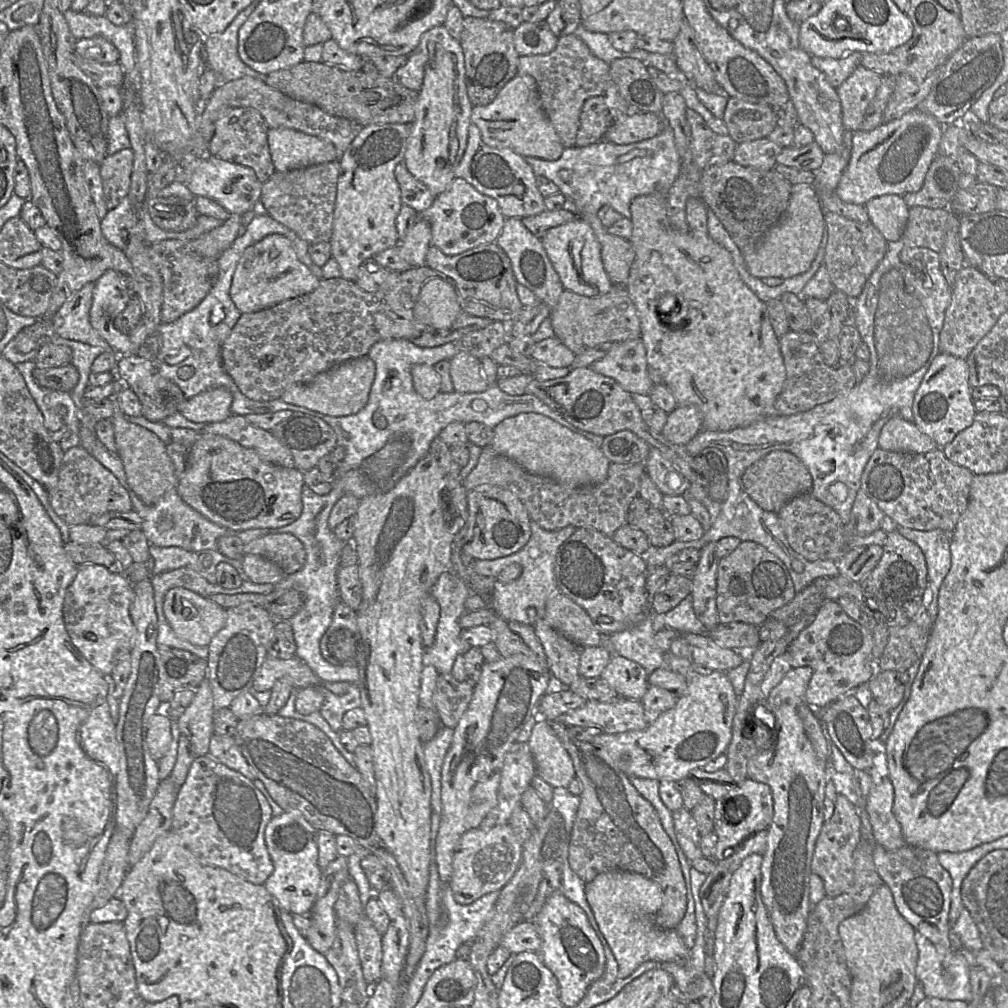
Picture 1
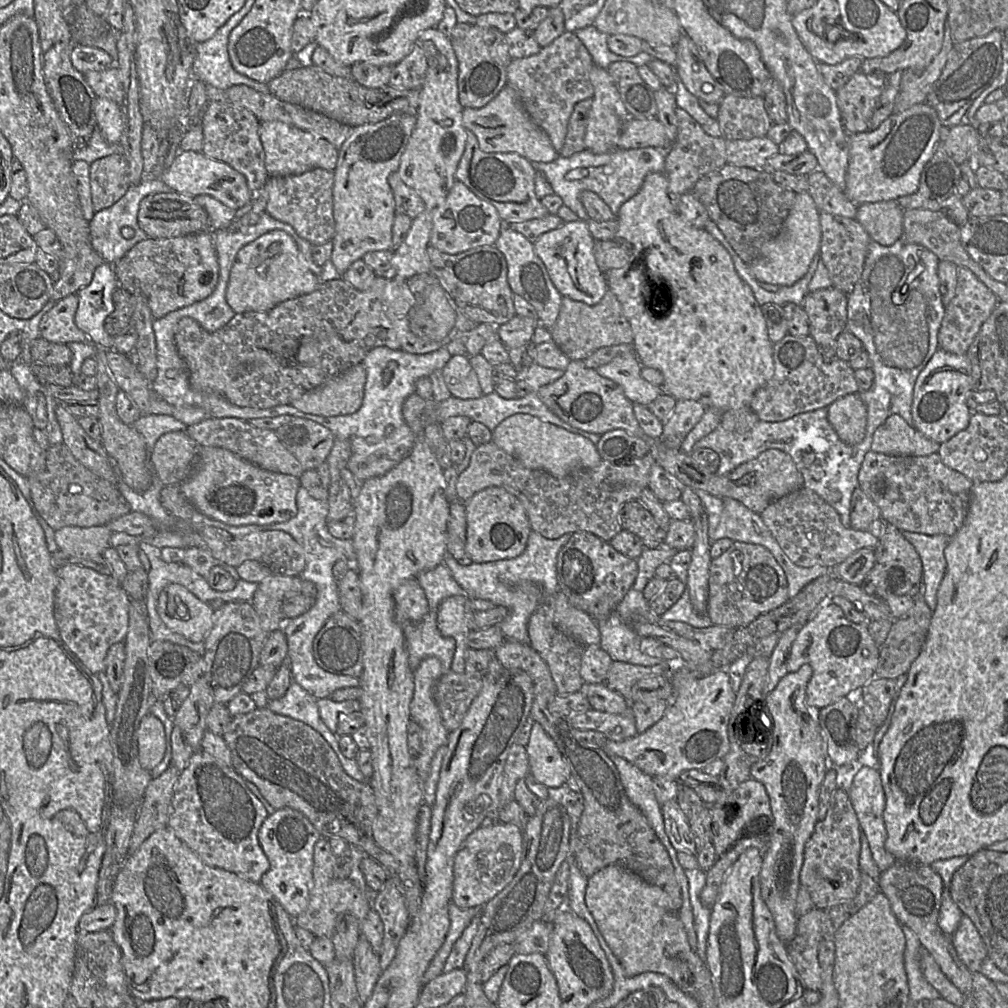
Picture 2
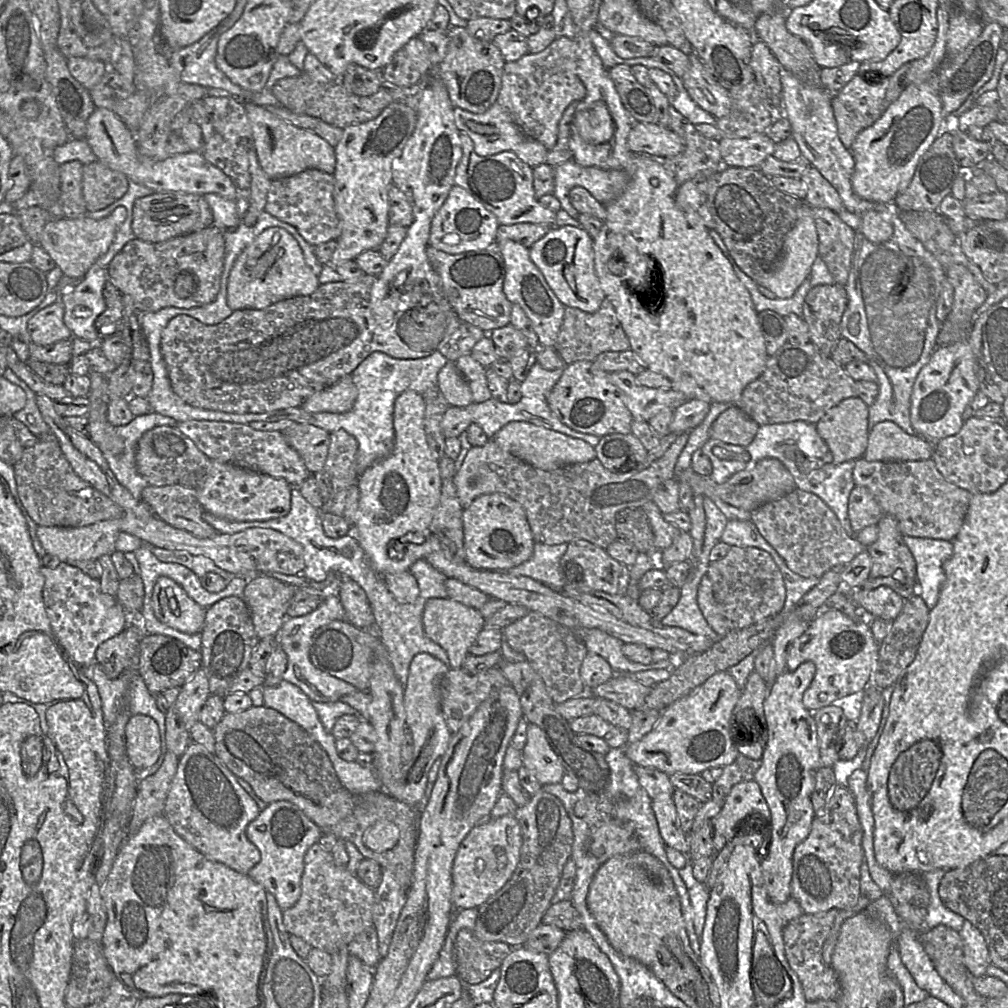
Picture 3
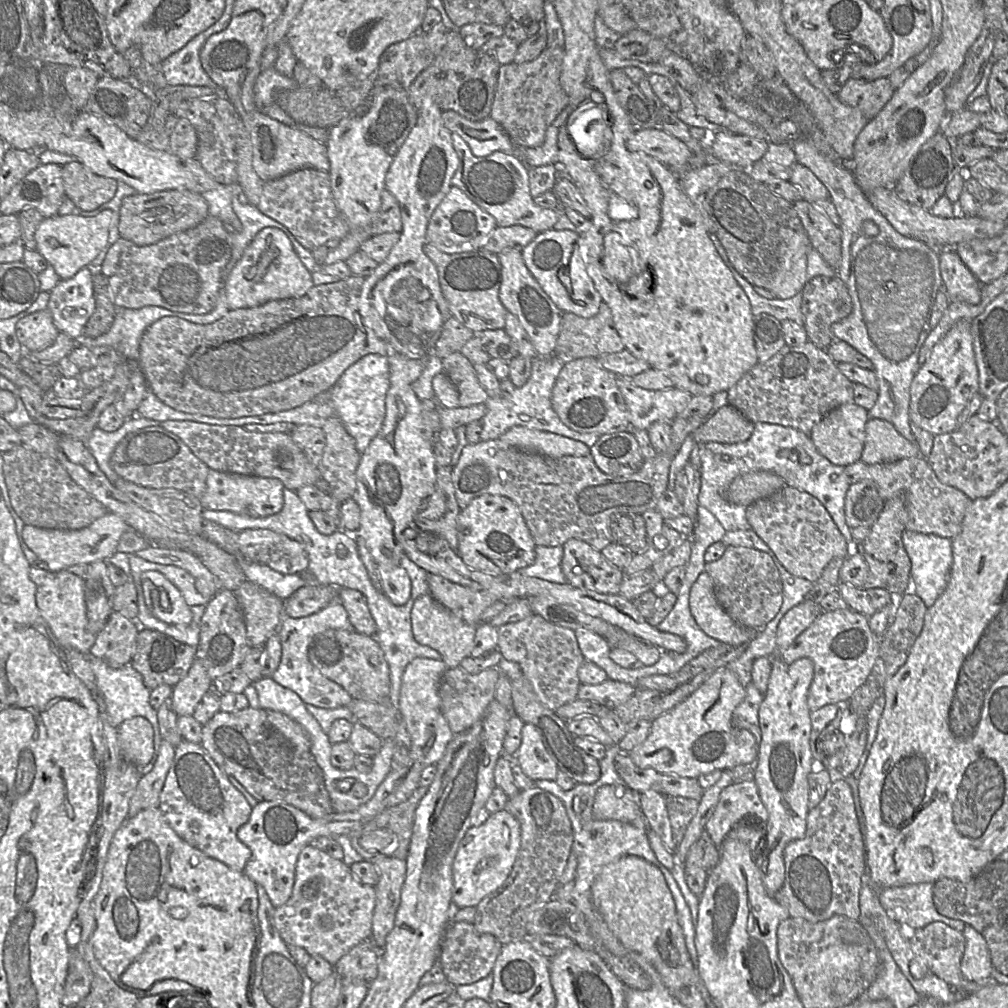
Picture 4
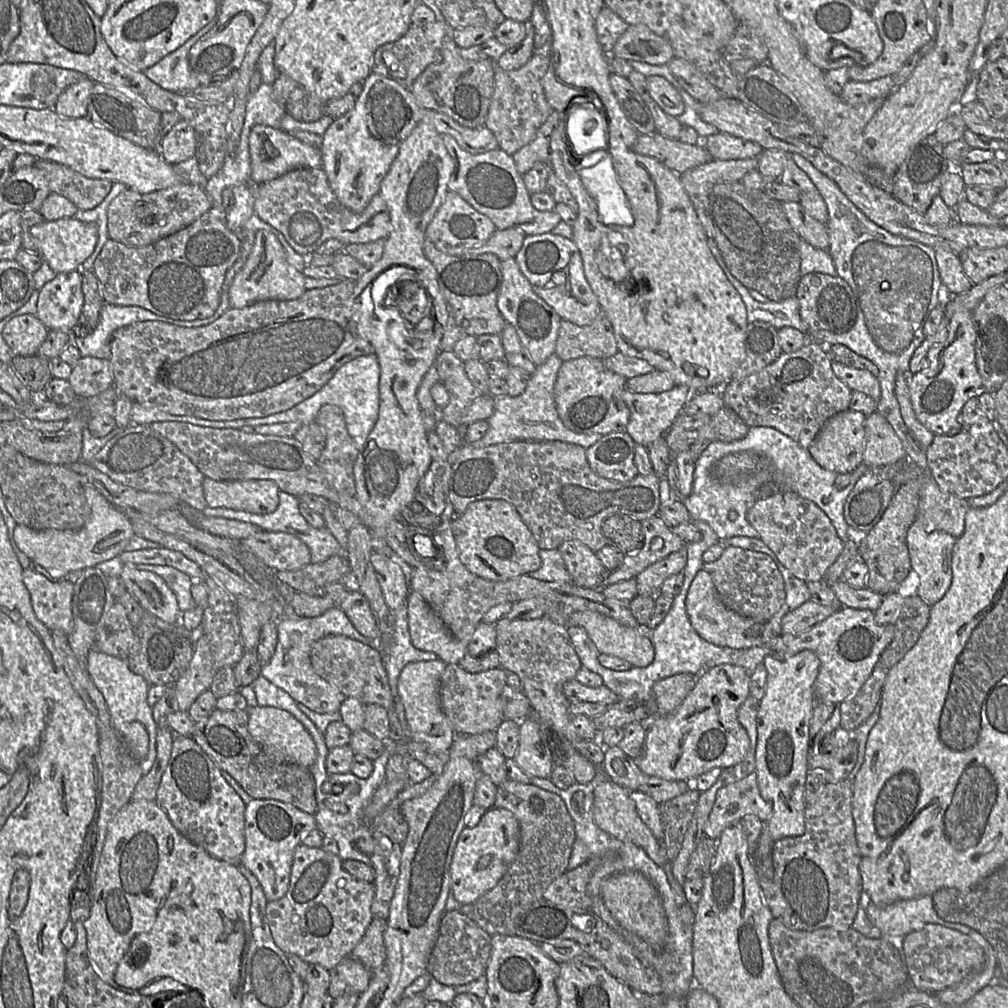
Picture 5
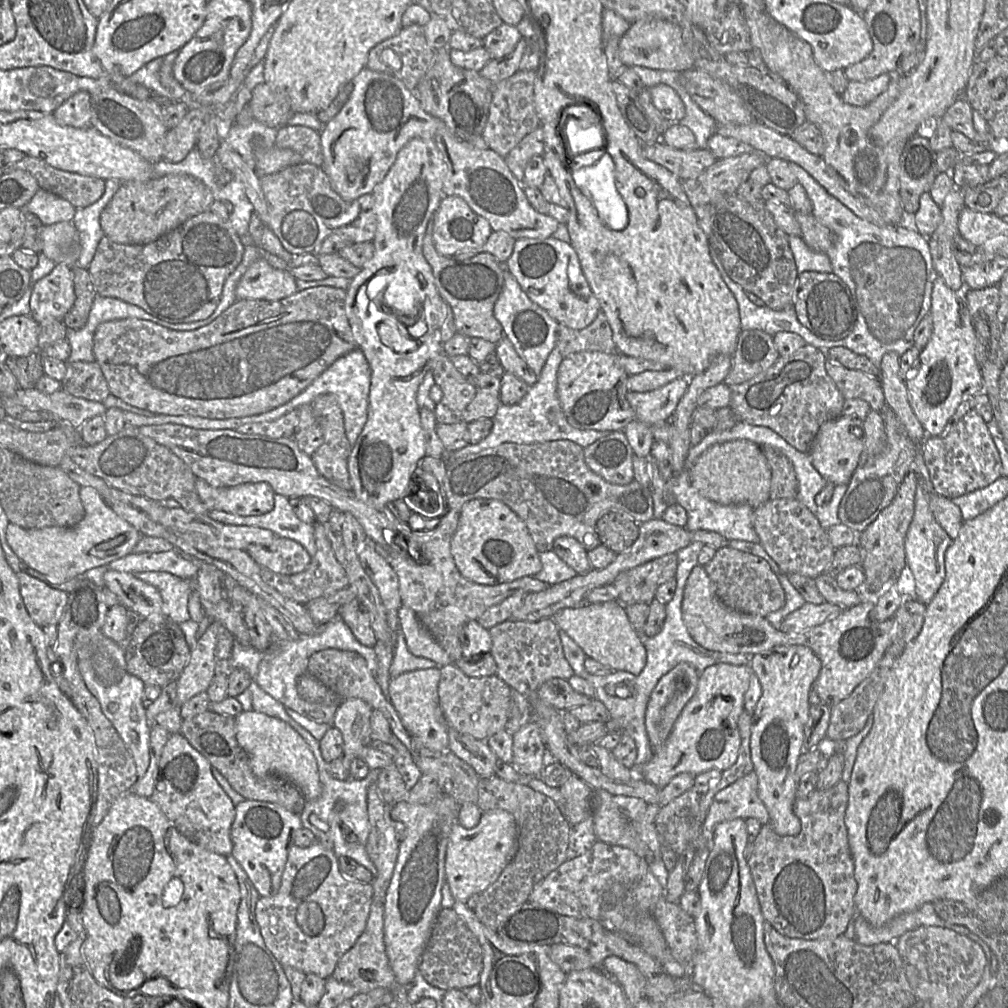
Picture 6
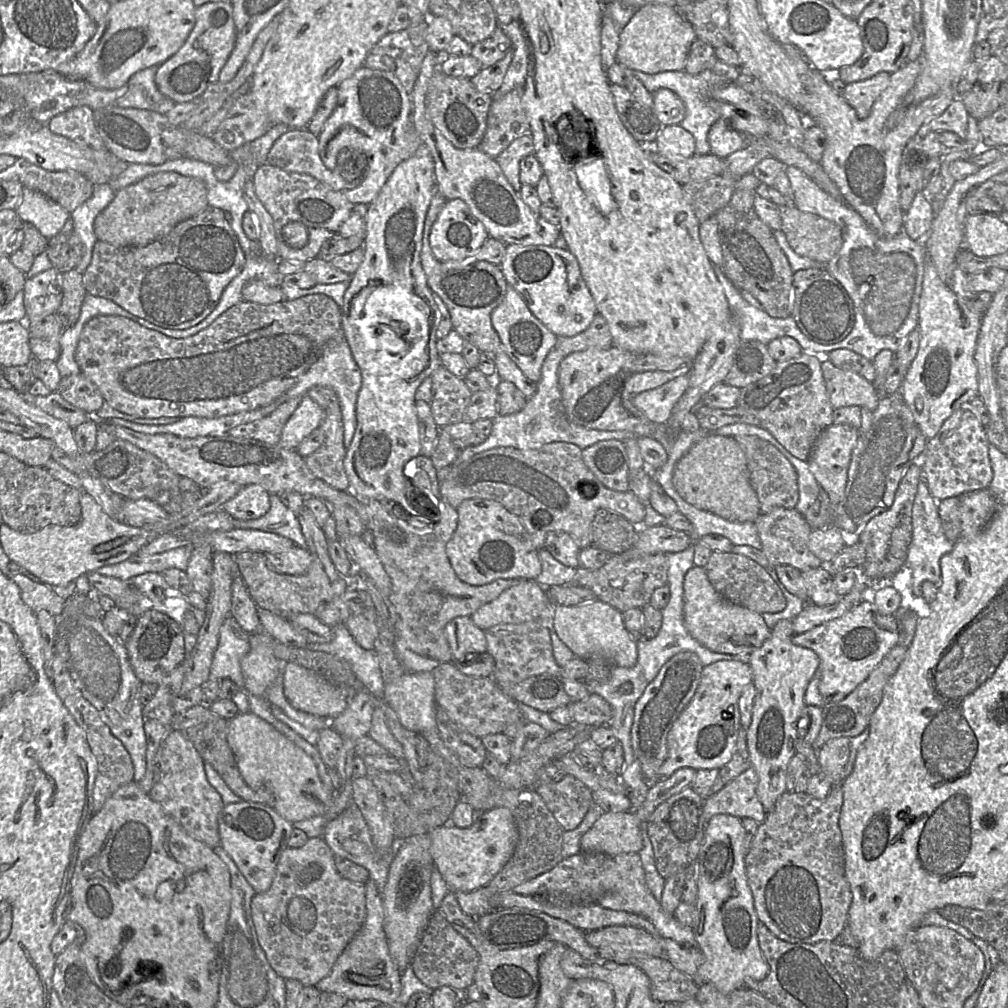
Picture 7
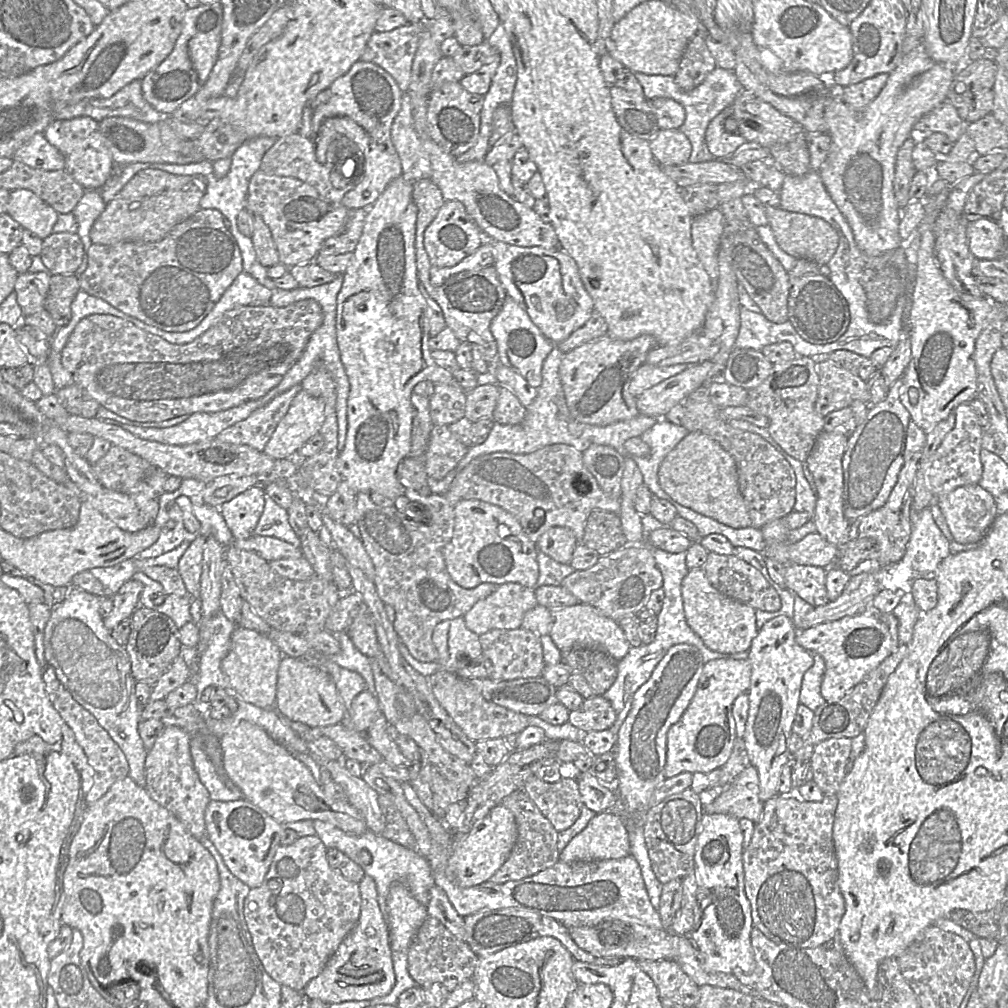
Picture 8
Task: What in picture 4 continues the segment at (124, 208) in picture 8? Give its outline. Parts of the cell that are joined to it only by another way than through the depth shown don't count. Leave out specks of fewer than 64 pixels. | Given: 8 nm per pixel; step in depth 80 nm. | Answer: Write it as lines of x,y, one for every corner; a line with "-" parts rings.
185,189
137,193
122,200
119,233
121,238
138,246
148,246
198,226
209,215
209,204
201,193

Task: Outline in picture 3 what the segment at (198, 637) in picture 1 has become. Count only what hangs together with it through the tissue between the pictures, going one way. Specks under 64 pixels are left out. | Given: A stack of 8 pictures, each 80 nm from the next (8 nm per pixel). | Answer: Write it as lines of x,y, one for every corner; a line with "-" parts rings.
168,577
157,579
153,588
152,606
159,621
180,632
197,634
203,628
206,609

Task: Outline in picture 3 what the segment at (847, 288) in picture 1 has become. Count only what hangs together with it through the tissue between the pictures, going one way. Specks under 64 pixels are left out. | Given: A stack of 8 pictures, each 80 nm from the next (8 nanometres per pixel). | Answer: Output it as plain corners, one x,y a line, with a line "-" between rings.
813,208
813,217
819,240
819,256
835,282
845,286
851,268
856,231
829,209

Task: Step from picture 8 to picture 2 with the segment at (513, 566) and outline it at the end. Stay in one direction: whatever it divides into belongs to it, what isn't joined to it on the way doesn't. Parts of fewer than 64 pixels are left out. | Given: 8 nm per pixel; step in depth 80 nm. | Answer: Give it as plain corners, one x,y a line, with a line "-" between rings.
488,487
477,492
466,503
465,551
472,562
484,563
512,559
525,550
530,523
524,506
518,498
503,488

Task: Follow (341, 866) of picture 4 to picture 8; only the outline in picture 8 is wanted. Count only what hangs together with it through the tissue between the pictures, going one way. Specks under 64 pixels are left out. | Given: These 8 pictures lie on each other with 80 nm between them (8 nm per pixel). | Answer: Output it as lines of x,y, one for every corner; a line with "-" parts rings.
316,835
300,837
293,844
288,846
280,845
275,853
275,856
273,857
263,883
260,887
251,888
244,901
245,920
252,937
255,952
259,957
265,971
281,986
288,986
298,992
302,992
304,987
321,973
329,958
338,949
340,943
356,926
360,918
360,914
361,896
358,883
345,879
341,873
336,872
330,867
327,860
327,847

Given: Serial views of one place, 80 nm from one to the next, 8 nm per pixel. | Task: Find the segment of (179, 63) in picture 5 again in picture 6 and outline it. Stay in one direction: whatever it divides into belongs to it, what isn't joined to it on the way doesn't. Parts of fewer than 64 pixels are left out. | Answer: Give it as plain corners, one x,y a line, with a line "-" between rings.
174,51
154,59
141,67
128,79
131,82
145,86
170,101
185,100
188,94
173,74
173,65
177,55
178,51

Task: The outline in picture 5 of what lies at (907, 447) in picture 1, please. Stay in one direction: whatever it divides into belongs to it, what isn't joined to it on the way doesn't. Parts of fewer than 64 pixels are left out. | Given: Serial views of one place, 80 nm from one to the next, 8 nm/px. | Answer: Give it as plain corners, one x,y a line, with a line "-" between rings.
876,411
866,416
863,464
882,467
904,459
906,451
889,422

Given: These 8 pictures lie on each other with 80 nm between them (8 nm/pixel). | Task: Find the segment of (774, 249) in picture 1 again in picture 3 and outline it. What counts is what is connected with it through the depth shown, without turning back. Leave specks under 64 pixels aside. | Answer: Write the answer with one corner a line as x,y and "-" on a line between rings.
803,202
798,209
798,217
795,225
786,236
781,257
776,267
768,272
767,275
764,275
763,278
757,279
757,285
764,286
771,290
776,298
786,299
792,297
800,285
810,275
812,265
819,256
818,249
819,240
813,217
813,208

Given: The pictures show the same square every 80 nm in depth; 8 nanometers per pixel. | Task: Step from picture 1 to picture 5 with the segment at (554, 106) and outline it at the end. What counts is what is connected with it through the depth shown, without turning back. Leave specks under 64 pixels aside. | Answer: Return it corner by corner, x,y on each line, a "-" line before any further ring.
533,54
528,62
518,69
496,68
493,96
484,126
494,134
498,148
509,155
532,142
539,128
554,111
545,97
542,86
549,63
549,55

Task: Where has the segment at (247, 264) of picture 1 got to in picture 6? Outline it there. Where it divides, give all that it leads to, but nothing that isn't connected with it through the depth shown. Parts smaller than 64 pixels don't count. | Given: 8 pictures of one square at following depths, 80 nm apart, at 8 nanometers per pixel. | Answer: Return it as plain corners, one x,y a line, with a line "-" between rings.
266,259
255,261
241,277
236,287
237,300
258,299
277,301
298,291
291,270
273,268

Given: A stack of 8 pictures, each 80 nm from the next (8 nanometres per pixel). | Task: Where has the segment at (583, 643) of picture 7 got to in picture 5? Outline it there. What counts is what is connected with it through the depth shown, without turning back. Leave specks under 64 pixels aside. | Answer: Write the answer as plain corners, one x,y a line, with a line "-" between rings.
573,611
568,619
568,627
582,627
596,645
600,654
615,656
629,662
632,667
644,668
654,659
654,647
644,628
631,628
620,624
613,618
595,611

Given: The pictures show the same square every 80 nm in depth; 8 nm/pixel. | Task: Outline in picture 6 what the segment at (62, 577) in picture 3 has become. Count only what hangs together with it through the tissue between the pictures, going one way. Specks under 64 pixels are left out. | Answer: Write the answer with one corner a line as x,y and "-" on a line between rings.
23,571
16,575
24,605
34,622
42,628
58,624
64,612
68,593

